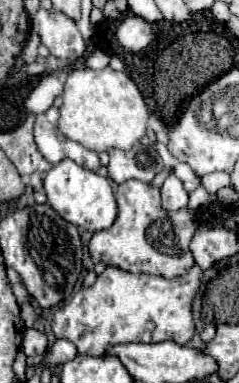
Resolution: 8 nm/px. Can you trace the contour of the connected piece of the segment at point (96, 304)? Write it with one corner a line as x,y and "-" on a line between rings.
193,265
187,275
161,279
157,275
129,275
119,267
107,267
91,287
81,287
53,315
51,329
55,337
65,337
77,345
83,355
99,357
107,347
119,343
159,343
175,341
185,345
193,333
191,301
201,281
201,267

